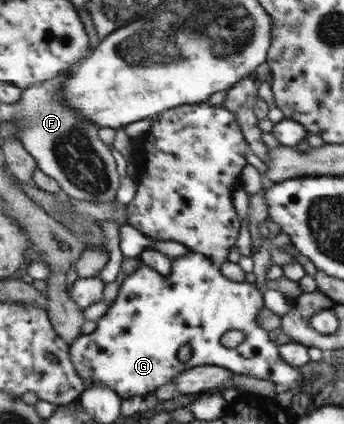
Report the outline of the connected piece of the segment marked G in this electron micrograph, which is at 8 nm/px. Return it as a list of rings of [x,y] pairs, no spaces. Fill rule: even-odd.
[[[188,250],[188,252],[187,255],[173,260],[174,270],[169,277],[164,276],[164,274],[158,272],[155,268],[143,263],[139,270],[123,281],[120,296],[115,300],[114,304],[111,305],[107,313],[97,322],[99,325],[96,330],[93,333],[82,335],[71,345],[72,358],[75,361],[76,368],[79,369],[80,376],[82,376],[86,382],[86,389],[92,389],[92,387],[104,383],[104,385],[108,385],[108,387],[112,387],[112,389],[118,392],[124,400],[126,400],[126,398],[134,398],[134,396],[144,397],[147,394],[154,393],[162,386],[175,383],[176,380],[179,379],[179,376],[183,375],[183,372],[186,372],[188,369],[194,367],[216,366],[227,368],[232,373],[244,379],[246,376],[251,376],[256,378],[256,380],[270,380],[270,382],[274,382],[279,388],[293,390],[295,392],[301,391],[298,389],[298,387],[302,387],[302,373],[300,373],[299,367],[293,367],[284,359],[280,360],[278,348],[272,344],[268,332],[266,332],[266,329],[262,330],[260,324],[256,324],[256,316],[259,316],[259,312],[262,311],[260,308],[265,306],[265,302],[262,302],[262,294],[256,290],[254,283],[228,280],[227,277],[223,275],[222,270],[220,270],[216,264],[213,264],[212,260],[208,259],[207,256],[200,253],[194,253],[192,250]],[[234,328],[244,333],[244,340],[236,346],[236,348],[226,348],[226,346],[220,344],[220,336]],[[186,344],[190,344],[191,357],[187,362],[182,362],[182,360],[180,360],[180,350],[182,350]]]

